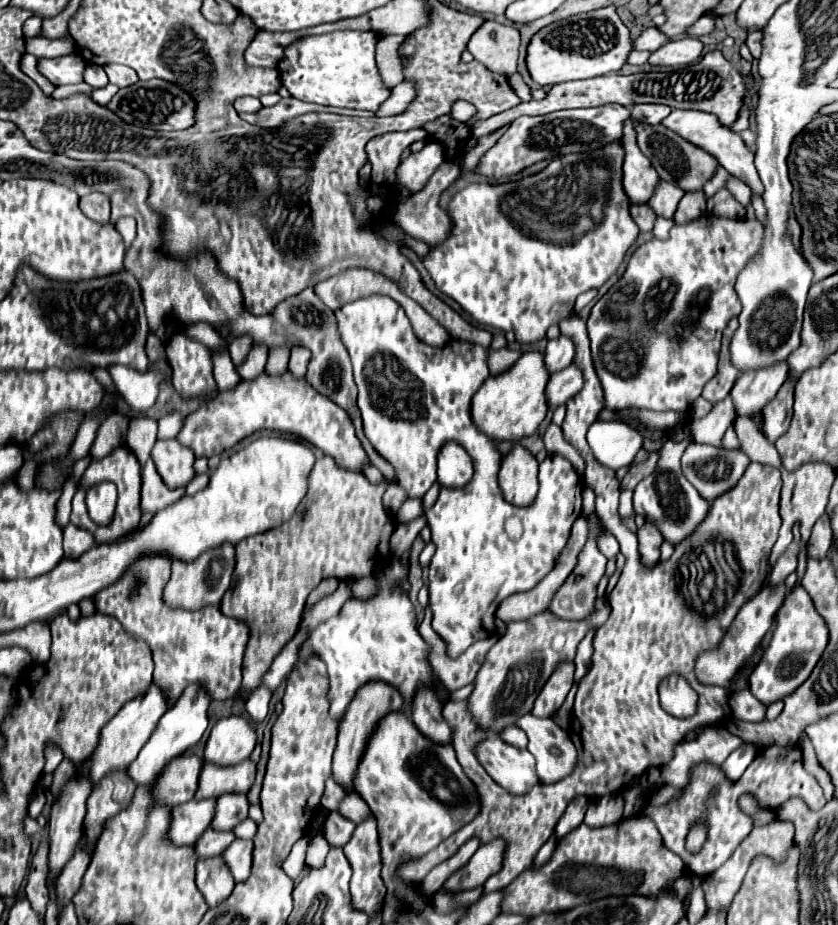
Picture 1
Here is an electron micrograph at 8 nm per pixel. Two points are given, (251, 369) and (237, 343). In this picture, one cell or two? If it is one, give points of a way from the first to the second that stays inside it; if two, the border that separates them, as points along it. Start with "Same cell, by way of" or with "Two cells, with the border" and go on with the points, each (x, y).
Two cells, with the border (237, 367), (240, 367), (242, 364), (244, 364), (245, 359), (248, 357), (249, 351), (252, 349), (253, 345)

